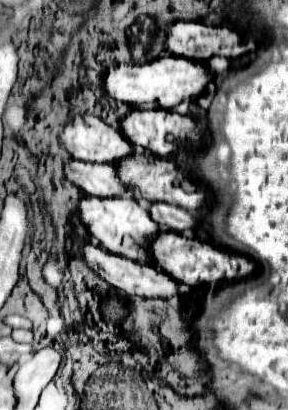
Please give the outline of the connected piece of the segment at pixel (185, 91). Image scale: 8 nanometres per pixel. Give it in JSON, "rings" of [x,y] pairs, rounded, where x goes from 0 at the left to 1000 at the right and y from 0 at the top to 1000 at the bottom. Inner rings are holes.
{"rings":[[[576,137],[549,141],[535,151],[507,151],[493,161],[458,161],[458,156],[389,156],[361,190],[354,190],[354,220],[368,224],[375,239],[438,249],[458,259],[493,259],[493,254],[549,254],[556,263],[597,263],[639,244],[688,239],[722,200],[736,195],[736,180],[715,156],[688,156],[646,141],[611,141],[611,137]]]}

